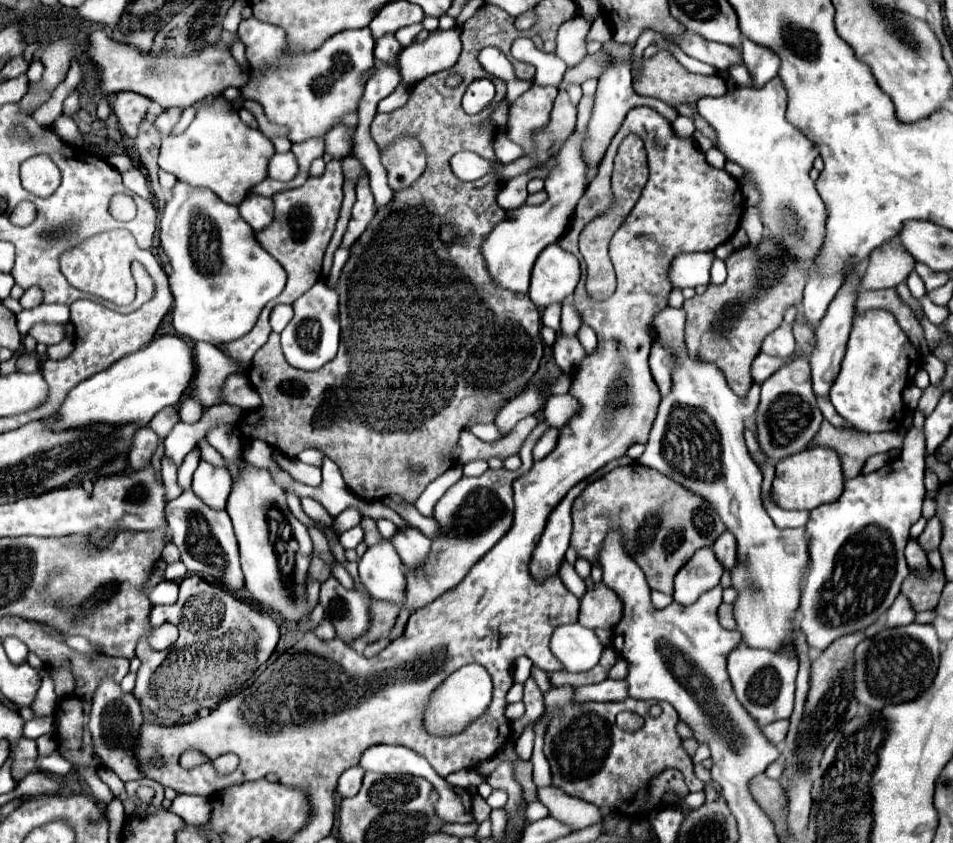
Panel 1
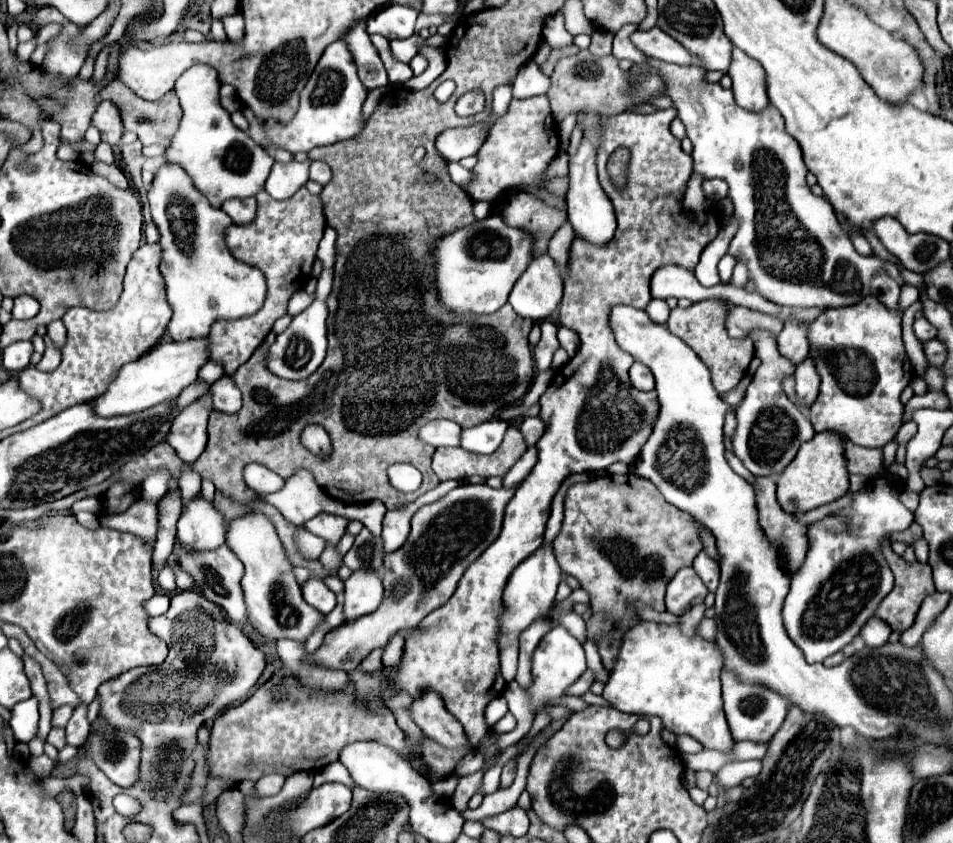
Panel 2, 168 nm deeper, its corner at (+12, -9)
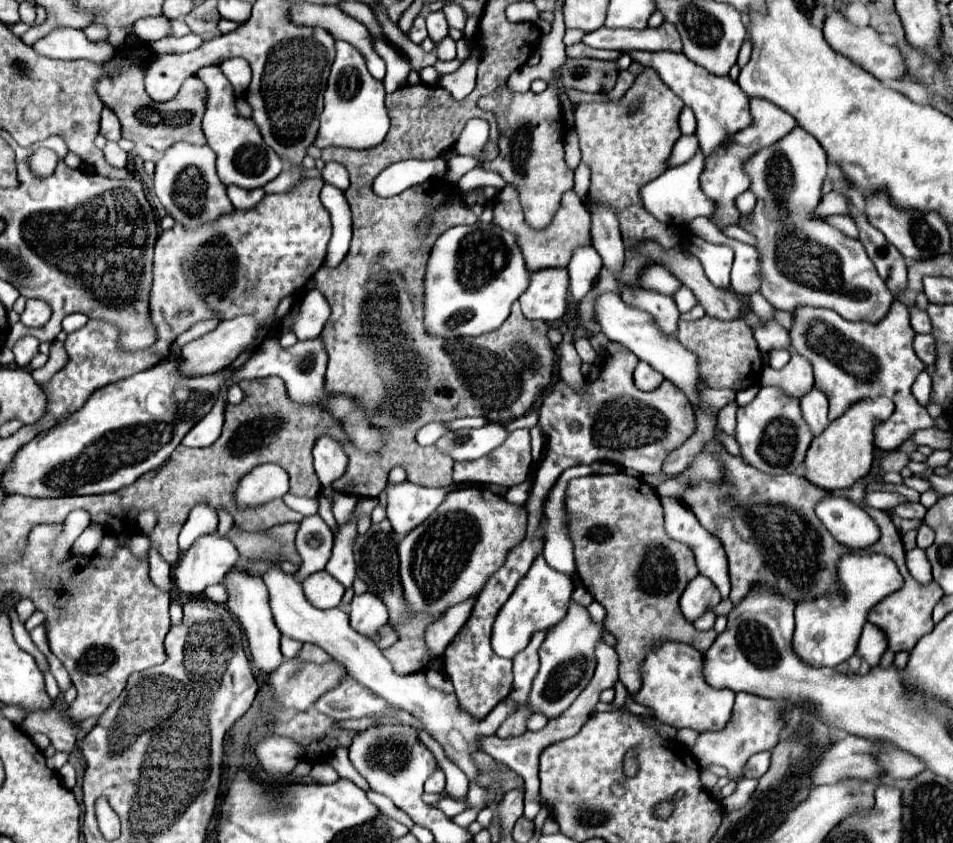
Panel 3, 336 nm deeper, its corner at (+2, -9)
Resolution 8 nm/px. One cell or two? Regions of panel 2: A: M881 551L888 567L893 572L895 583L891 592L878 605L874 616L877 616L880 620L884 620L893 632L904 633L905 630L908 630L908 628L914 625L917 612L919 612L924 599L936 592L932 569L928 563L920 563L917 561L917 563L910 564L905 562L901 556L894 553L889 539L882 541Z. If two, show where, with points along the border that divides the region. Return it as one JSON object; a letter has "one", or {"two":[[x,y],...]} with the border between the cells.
{"A":"one"}

